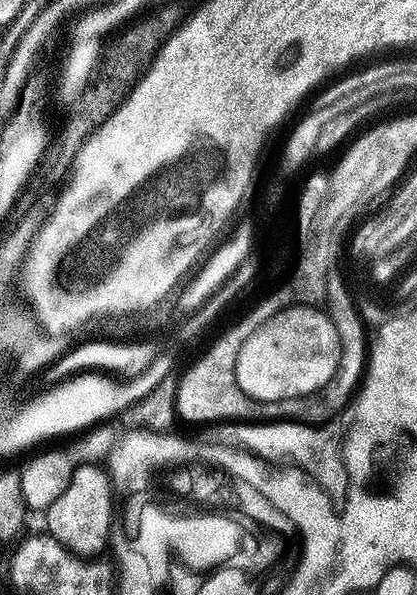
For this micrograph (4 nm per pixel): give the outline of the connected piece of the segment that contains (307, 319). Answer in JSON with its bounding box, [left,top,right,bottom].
[236,305,340,399]

